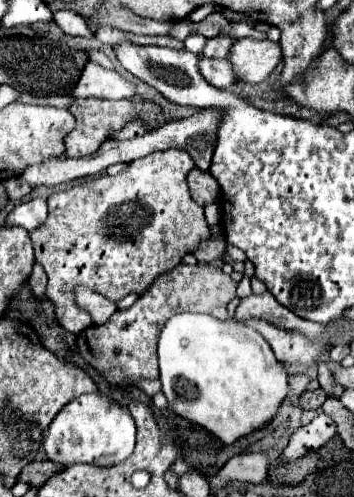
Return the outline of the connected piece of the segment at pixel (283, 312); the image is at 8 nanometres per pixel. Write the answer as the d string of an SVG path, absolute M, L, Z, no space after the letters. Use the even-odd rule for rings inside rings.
M265 291L263 295L249 295L249 297L241 299L241 303L235 311L235 319L243 321L245 317L265 319L265 321L279 325L283 329L289 329L289 331L303 331L307 337L317 337L317 335L325 333L323 325L297 317L287 307L277 303L277 299L269 291Z

